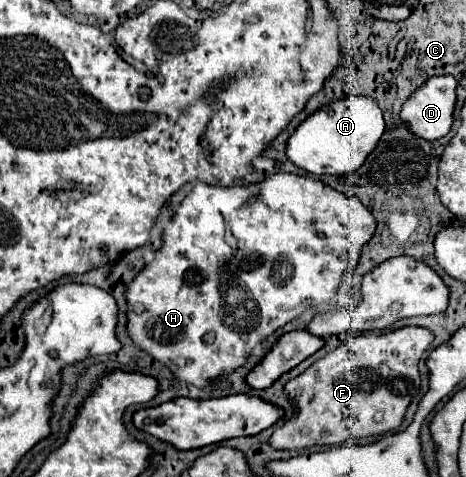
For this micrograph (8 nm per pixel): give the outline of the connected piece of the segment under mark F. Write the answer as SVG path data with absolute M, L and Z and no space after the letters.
M406 326L402 330L394 330L390 334L360 334L346 342L342 342L336 350L328 352L324 358L316 360L308 370L300 376L292 378L284 392L292 402L296 416L292 424L282 424L274 430L268 444L276 450L300 450L310 446L334 446L344 444L350 438L366 438L390 432L400 426L404 412L412 398L418 394L420 376L418 376L418 362L424 350L434 340L434 334L426 328Z

